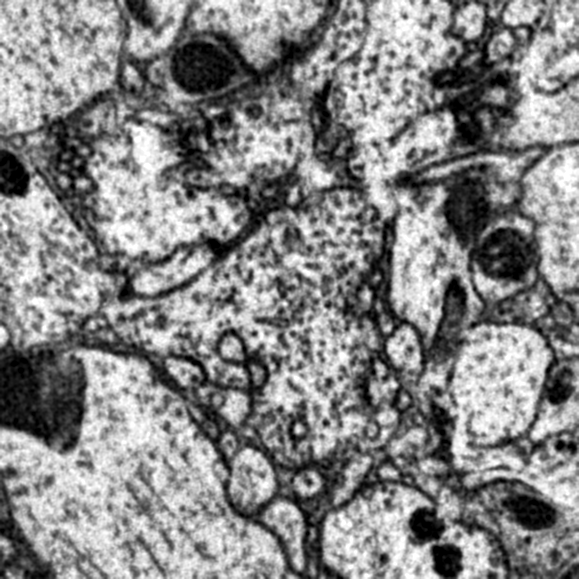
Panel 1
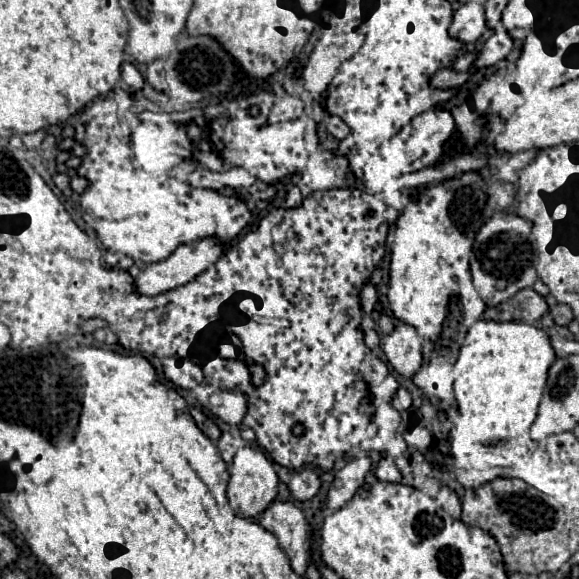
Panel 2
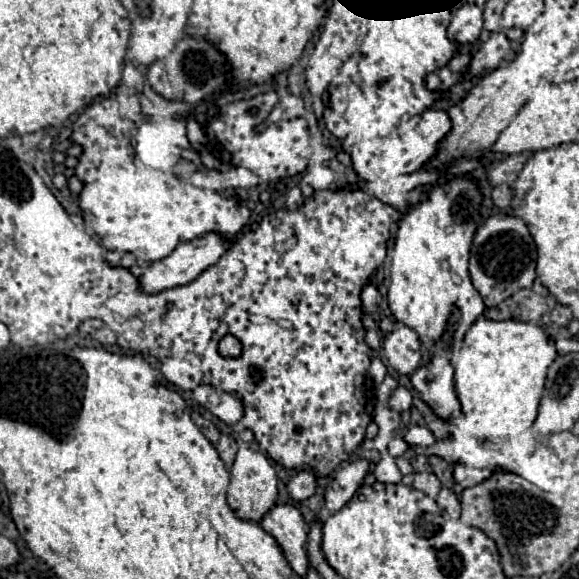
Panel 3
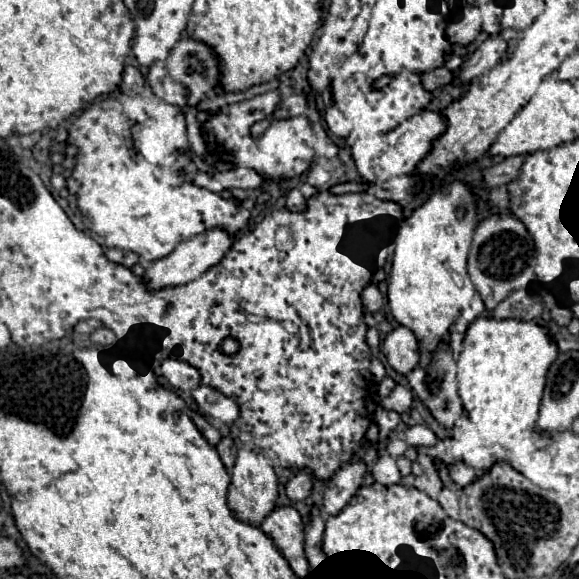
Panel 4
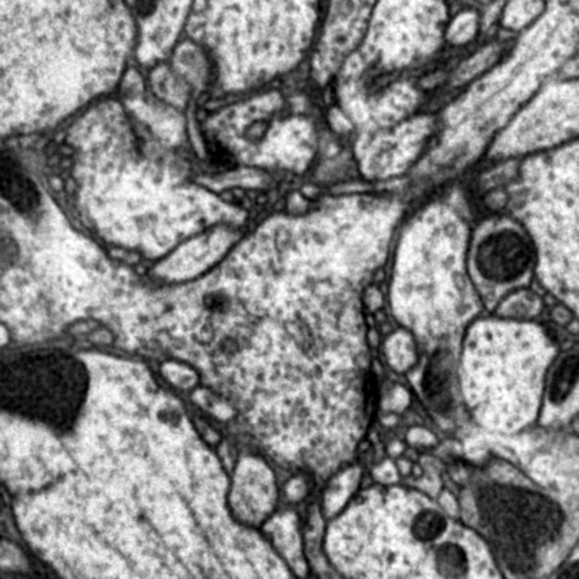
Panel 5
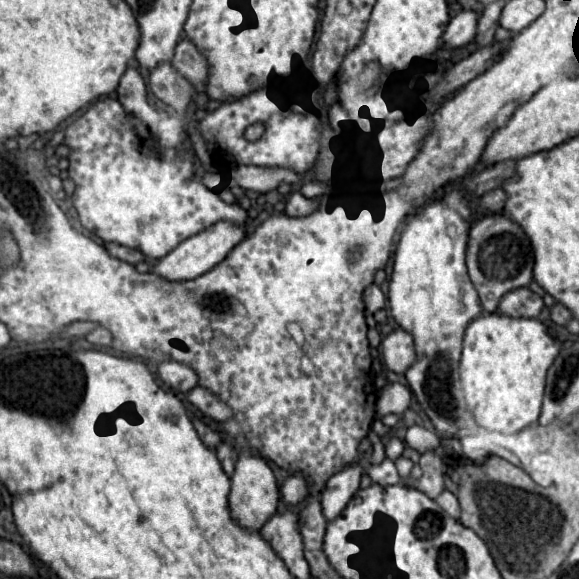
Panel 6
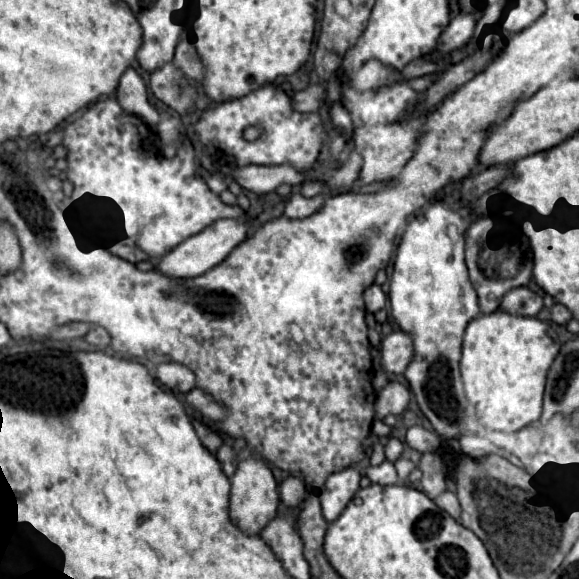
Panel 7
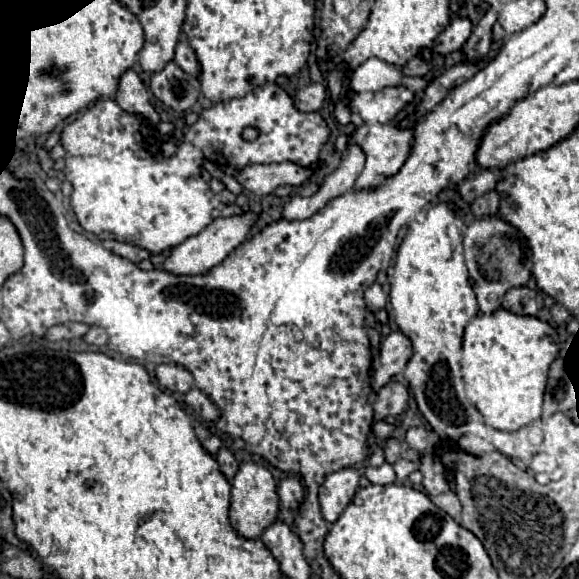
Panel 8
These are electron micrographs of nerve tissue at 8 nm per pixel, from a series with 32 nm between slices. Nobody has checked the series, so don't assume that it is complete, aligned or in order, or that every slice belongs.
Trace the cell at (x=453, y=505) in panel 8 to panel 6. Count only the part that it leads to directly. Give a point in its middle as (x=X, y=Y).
(x=449, y=502)

